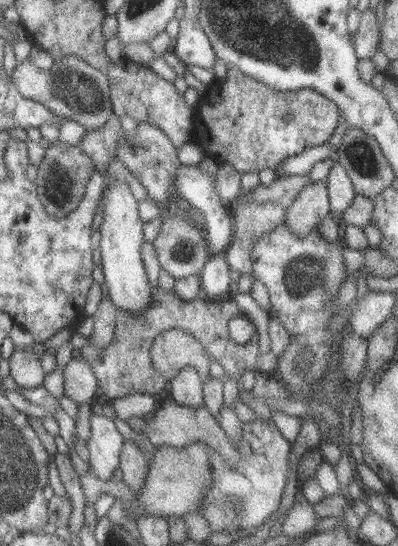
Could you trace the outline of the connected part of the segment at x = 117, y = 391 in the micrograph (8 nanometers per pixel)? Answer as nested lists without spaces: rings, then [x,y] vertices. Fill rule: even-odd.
[[[156,285],[151,287],[151,302],[139,314],[118,311],[115,315],[114,339],[110,345],[106,348],[94,348],[94,344],[88,343],[79,350],[80,359],[91,365],[102,393],[110,399],[137,393],[154,396],[155,393],[167,389],[169,380],[155,370],[151,357],[154,338],[168,330],[180,330],[190,334],[205,347],[211,361],[220,363],[226,375],[234,380],[238,380],[244,370],[275,375],[279,358],[272,352],[266,354],[260,352],[258,333],[245,345],[237,345],[230,340],[229,321],[240,315],[242,312],[234,300],[223,298],[222,302],[217,303],[215,300],[199,296],[187,302],[176,295],[176,292],[164,291]]]

